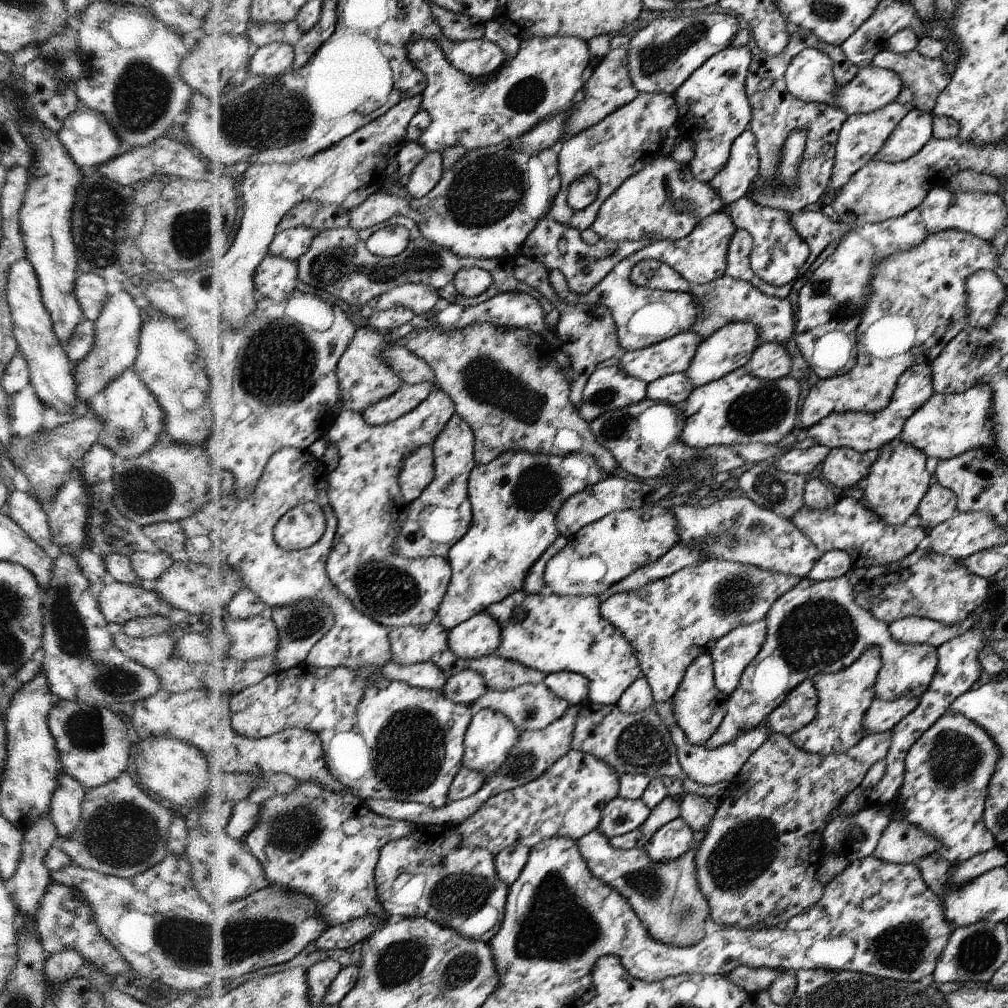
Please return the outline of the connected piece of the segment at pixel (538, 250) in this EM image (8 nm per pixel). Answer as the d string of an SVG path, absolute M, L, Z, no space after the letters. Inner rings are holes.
M546 216L518 249L524 257L544 264L549 271L560 270L566 276L571 290L575 291L576 294L583 295L588 294L596 284L600 284L608 276L608 272L612 272L614 266L618 266L624 258L642 250L644 246L660 240L660 238L654 238L654 236L622 242L600 239L596 244L588 245L584 242L580 233L581 231L577 228L566 226L556 222L551 216Z

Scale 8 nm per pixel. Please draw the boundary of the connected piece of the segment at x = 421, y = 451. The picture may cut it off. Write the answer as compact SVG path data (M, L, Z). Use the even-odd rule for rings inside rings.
M422 446L406 458L406 466L400 474L404 498L416 502L437 475L435 446Z

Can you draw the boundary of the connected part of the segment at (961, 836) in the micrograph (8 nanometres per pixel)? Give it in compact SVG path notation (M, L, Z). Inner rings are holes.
M949 709L912 745L907 754L906 778L898 792L900 798L896 798L894 802L894 810L896 812L904 810L904 814L908 814L908 822L928 830L928 834L936 834L936 838L943 842L943 845L934 852L938 858L944 858L955 864L986 852L998 846L995 835L987 828L983 812L987 808L988 789L999 760L1000 751L988 731L979 723L966 718L964 714Z

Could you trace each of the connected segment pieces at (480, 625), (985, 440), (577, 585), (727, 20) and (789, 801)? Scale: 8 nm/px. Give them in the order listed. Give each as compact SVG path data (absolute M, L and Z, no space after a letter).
M484 611L450 631L450 648L460 658L494 655L503 642L503 629L494 615Z
M988 384L972 386L962 394L935 393L926 405L912 414L898 439L918 447L933 462L954 458L966 450L988 448L996 442L992 432L994 409L994 391Z
M648 505L611 512L600 520L583 526L574 536L568 539L567 545L548 562L545 574L547 584L541 594L571 597L597 596L602 598L624 578L630 577L636 570L651 565L662 558L664 554L678 544L680 537L679 519L676 518L672 509Z
M687 10L679 14L663 14L631 36L630 42L625 46L630 76L640 93L674 96L695 70L732 44L742 27L735 15L721 10Z
M892 729L886 730L886 732L874 732L874 734L867 734L860 741L859 745L846 750L846 752L824 755L810 754L808 750L800 750L788 735L771 734L768 740L752 754L750 760L747 761L746 765L743 765L738 776L731 782L729 793L718 806L715 818L708 828L707 836L702 839L702 844L696 857L698 882L711 908L711 921L714 921L720 928L754 930L774 928L774 926L778 926L783 922L791 921L797 914L806 913L807 910L814 909L823 900L824 893L826 892L825 886L820 880L816 879L816 872L818 872L818 867L821 866L823 857L825 856L823 834L827 830L827 826L833 824L831 821L836 814L836 810L843 804L844 798L862 786L864 777L870 772L872 765L880 762L880 760L885 760L891 750L892 738L894 737Z

